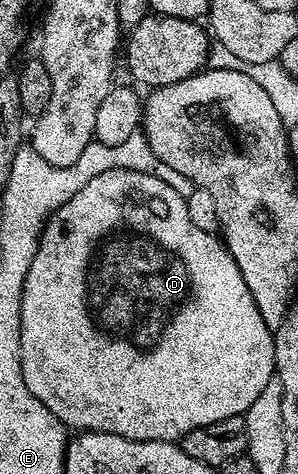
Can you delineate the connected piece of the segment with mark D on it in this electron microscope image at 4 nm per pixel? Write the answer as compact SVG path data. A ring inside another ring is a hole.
M111 170L110 172L102 172L102 176L94 176L94 180L90 180L90 184L83 186L82 192L70 196L70 200L66 200L66 204L62 204L62 208L54 211L44 226L44 231L40 234L38 252L34 252L34 264L30 264L30 272L26 272L24 291L20 301L20 367L22 368L22 380L26 380L26 388L30 388L32 395L38 400L42 400L42 404L46 408L50 408L50 412L54 412L54 416L58 416L58 420L63 422L65 427L76 432L97 430L103 434L113 434L139 442L176 442L184 438L186 432L190 432L194 428L202 428L206 424L214 424L218 420L239 418L244 415L250 408L250 404L254 404L258 392L262 392L262 388L266 388L268 381L275 375L274 344L276 339L273 330L268 327L266 320L262 320L262 312L258 312L258 304L254 304L254 296L250 296L250 288L246 288L246 280L242 280L242 272L238 272L238 264L234 264L234 256L230 256L228 247L216 234L202 232L202 228L196 227L190 221L190 212L186 212L184 200L182 196L178 196L178 192L174 192L174 188L170 188L170 184L158 180L158 176L146 172ZM112 318L116 318L118 329L128 330L128 338L133 343L127 342L124 338L112 338Z

